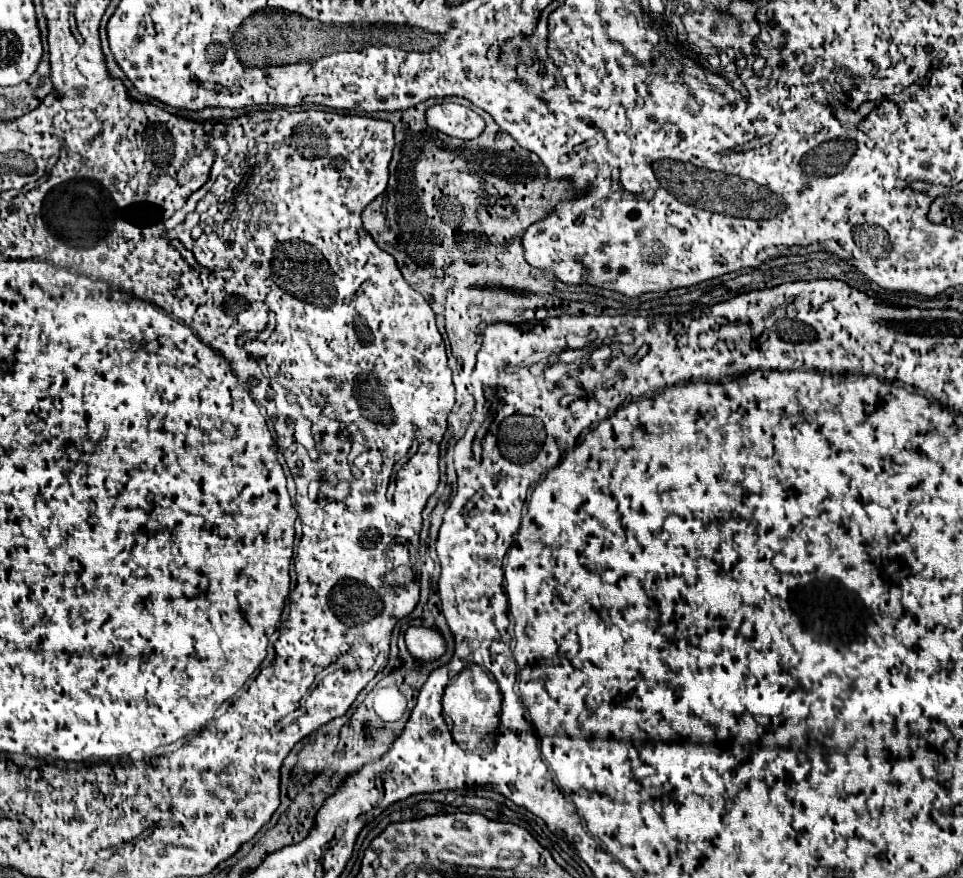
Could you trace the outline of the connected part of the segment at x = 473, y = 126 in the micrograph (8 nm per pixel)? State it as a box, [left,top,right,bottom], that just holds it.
[426,102,484,140]

